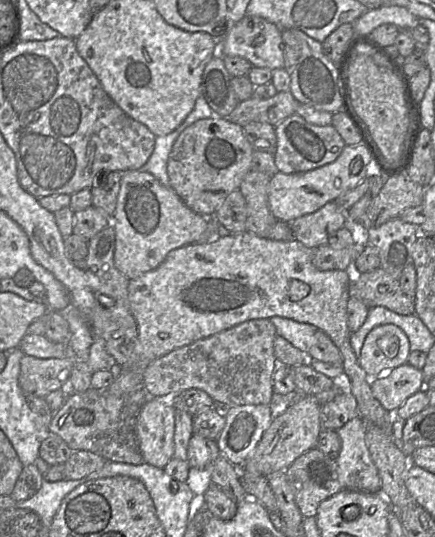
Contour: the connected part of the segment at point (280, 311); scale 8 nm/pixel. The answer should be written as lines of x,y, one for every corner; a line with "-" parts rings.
247,231
229,233
215,237
208,242
182,246
168,253
155,269
129,280
128,302
130,312
137,325
137,369
122,368
121,373
106,389
108,394
123,395
142,388
144,372
154,360
171,351
190,345
198,340
230,329
243,322
255,319
284,317
301,323
308,323
325,332
338,347
342,355
342,369
346,373
340,383
342,391
349,390
357,401
359,416
392,436
393,413
388,412
373,396
371,378
360,366
358,357
351,347
351,332
347,322
347,304
350,299
351,270
319,270
313,263
314,248
298,240
276,241

